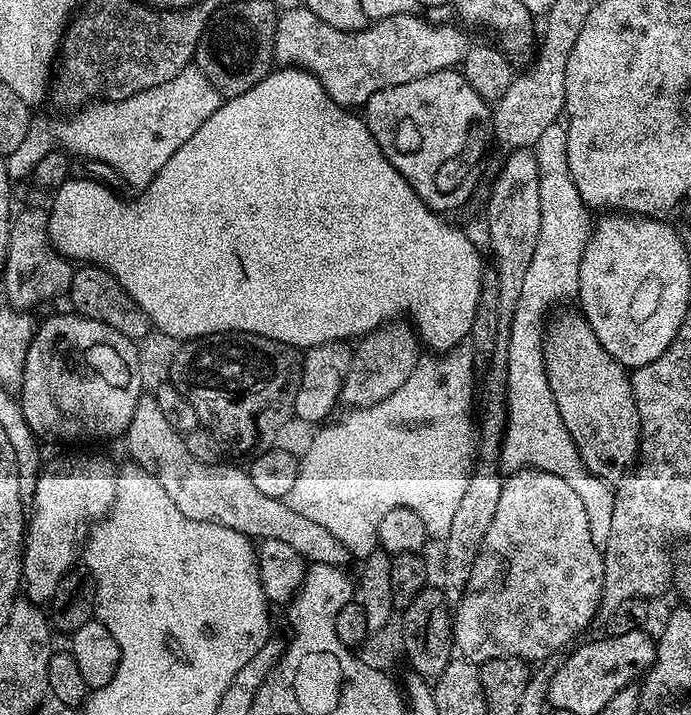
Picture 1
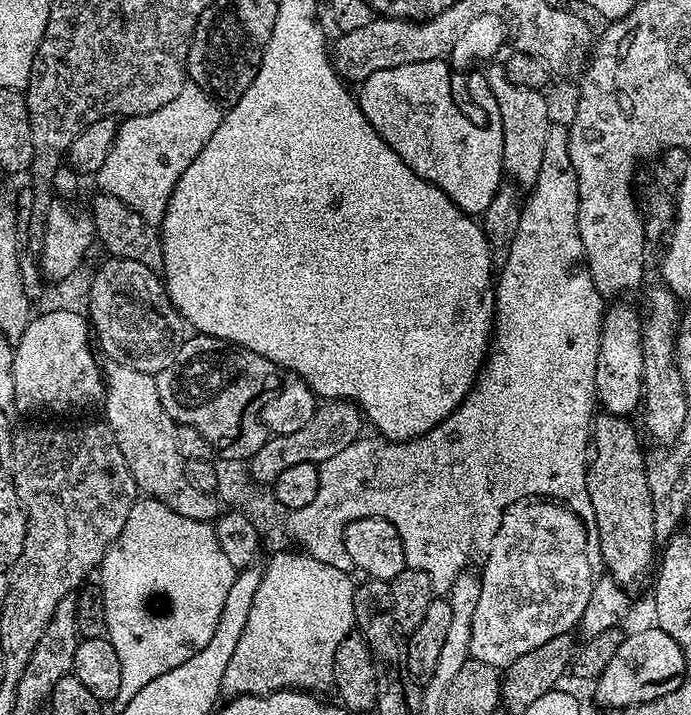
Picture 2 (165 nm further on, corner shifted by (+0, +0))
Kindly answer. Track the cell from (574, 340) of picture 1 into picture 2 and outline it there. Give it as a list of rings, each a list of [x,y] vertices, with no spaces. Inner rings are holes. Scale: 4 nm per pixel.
[[[601,415],[595,417],[590,437],[590,506],[594,506],[594,522],[598,522],[598,542],[602,542],[602,558],[607,575],[617,584],[629,586],[648,567],[653,567],[658,552],[648,468],[644,464],[644,452],[640,449],[636,428],[630,422],[632,420],[622,416]]]

